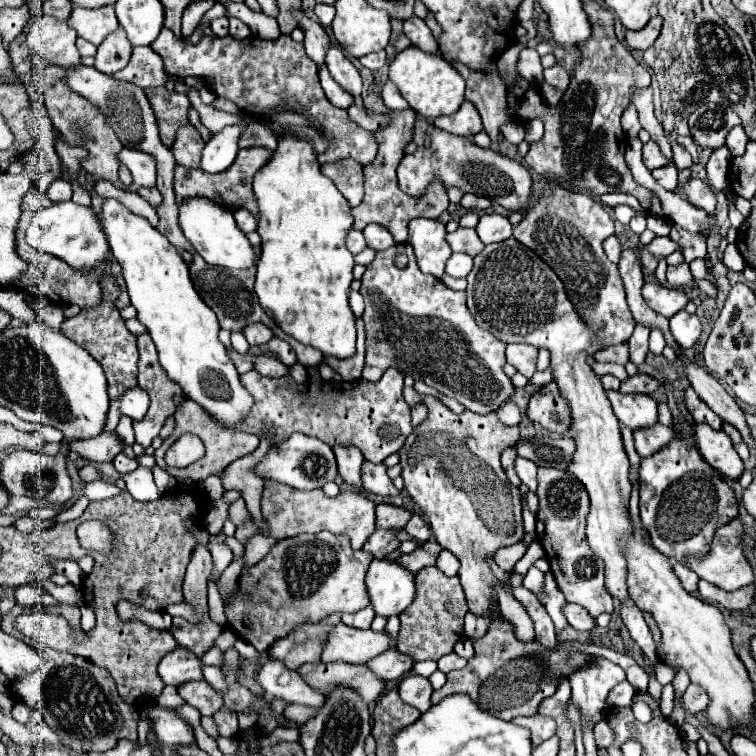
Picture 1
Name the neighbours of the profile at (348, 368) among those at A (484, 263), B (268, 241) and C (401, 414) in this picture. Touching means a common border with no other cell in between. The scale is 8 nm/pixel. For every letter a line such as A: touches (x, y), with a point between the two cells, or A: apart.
A: apart
B: touches (356, 345)
C: touches (352, 382)

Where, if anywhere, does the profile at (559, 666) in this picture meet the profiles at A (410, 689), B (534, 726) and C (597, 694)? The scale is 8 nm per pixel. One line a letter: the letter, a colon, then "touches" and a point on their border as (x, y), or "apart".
A: touches (431, 697)
B: touches (524, 715)
C: touches (579, 666)

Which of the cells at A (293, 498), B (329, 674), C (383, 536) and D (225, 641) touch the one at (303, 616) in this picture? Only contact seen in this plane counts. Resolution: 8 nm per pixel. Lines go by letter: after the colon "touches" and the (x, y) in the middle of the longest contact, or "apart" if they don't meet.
A: touches (327, 531)
B: apart
C: touches (368, 552)
D: touches (233, 632)

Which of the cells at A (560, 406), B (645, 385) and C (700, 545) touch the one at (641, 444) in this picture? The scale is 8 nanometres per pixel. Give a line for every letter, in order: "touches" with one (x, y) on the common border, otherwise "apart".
A: apart
B: apart
C: touches (662, 447)

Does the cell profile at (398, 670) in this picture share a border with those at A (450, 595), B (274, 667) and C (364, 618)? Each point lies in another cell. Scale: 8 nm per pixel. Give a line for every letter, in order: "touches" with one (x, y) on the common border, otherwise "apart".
A: touches (405, 653)
B: apart
C: apart

